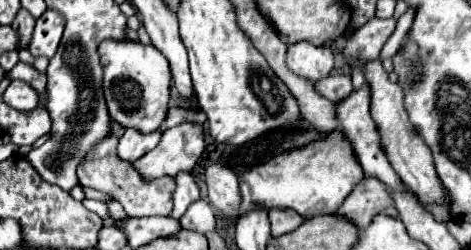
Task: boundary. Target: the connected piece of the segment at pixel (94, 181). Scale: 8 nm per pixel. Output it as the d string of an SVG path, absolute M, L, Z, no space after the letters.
M110 135L95 145L93 149L89 149L89 153L85 153L85 157L77 169L79 183L111 195L115 201L119 201L123 205L125 213L131 217L169 215L173 209L175 179L173 177L161 177L155 181L143 181L143 177L139 177L139 173L135 173L135 167L131 161L119 159L119 155L117 155L118 143L119 138Z

